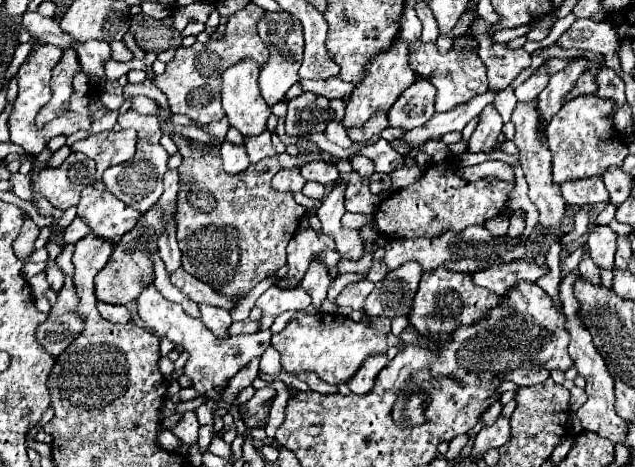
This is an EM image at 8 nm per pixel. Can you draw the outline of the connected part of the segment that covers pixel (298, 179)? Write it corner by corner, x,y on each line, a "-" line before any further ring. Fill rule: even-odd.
293,167
293,169
279,169
277,175
273,177
273,187
277,191
301,191
305,185
305,179
301,177
299,169

